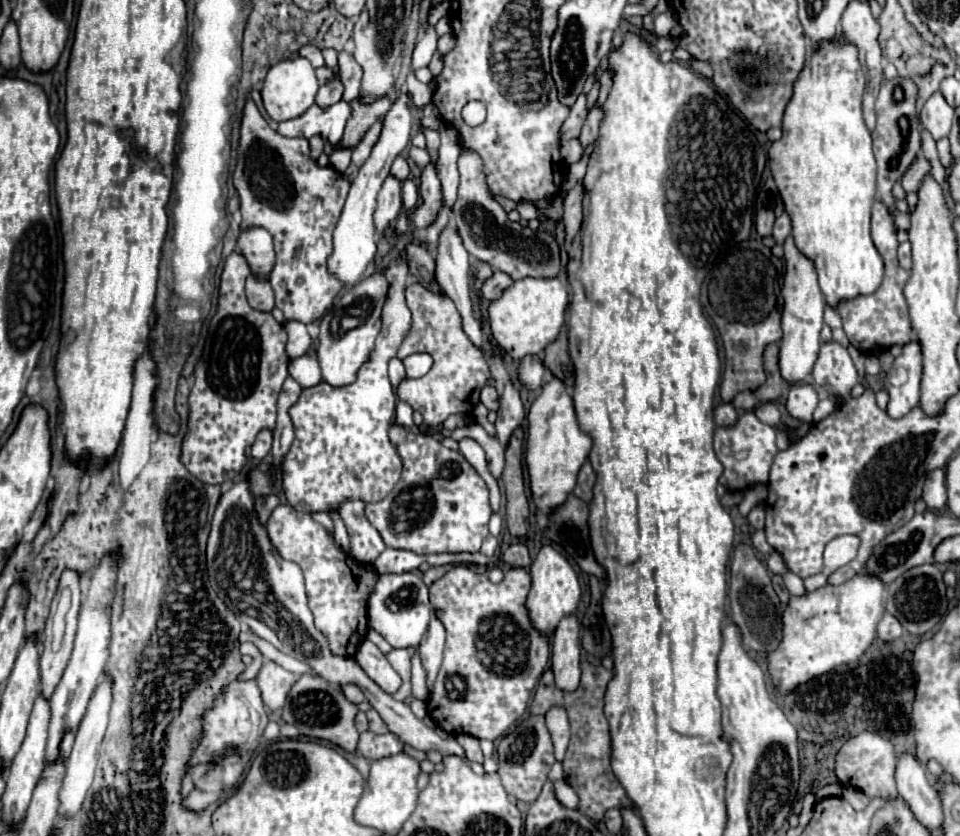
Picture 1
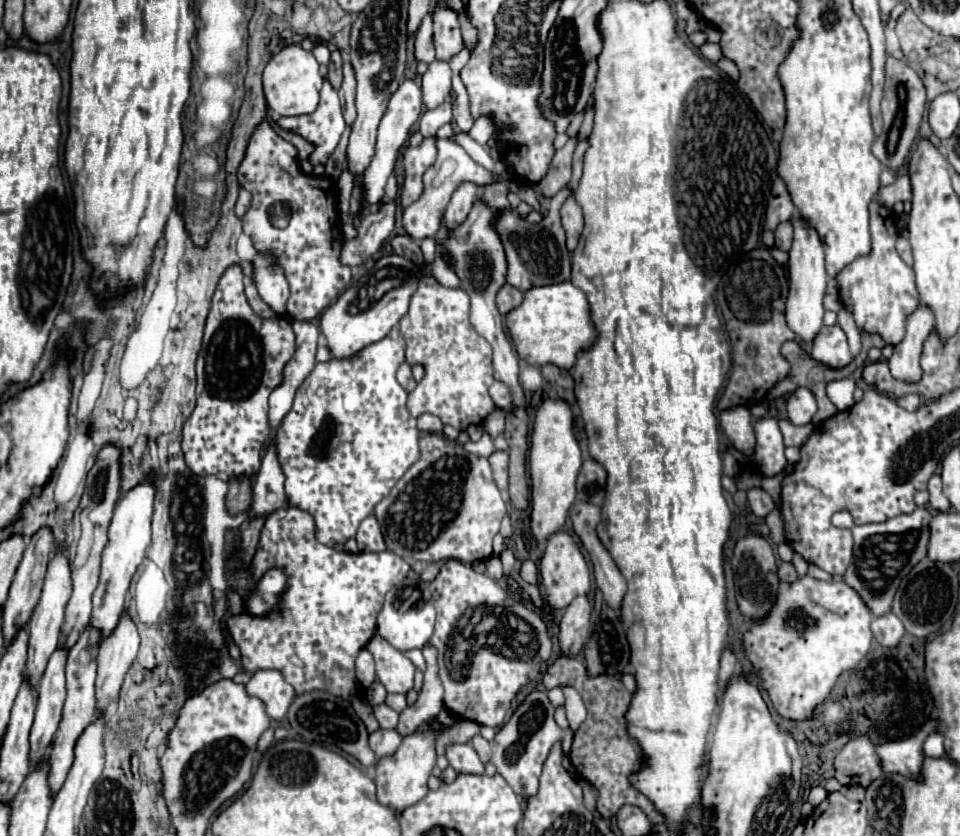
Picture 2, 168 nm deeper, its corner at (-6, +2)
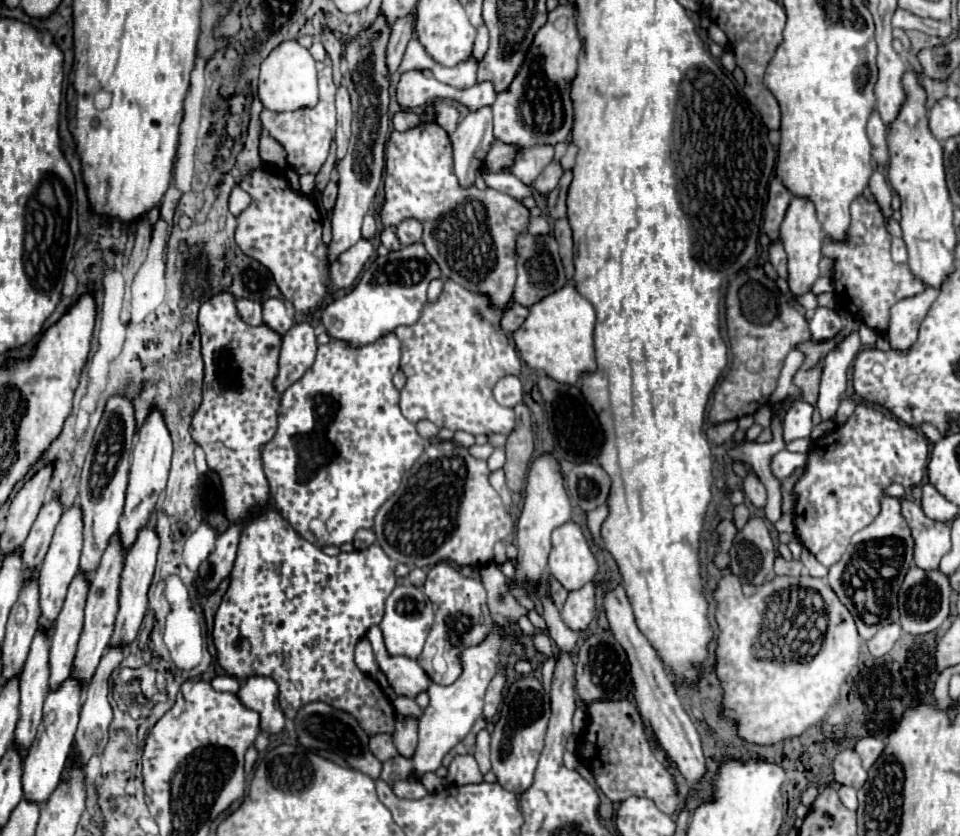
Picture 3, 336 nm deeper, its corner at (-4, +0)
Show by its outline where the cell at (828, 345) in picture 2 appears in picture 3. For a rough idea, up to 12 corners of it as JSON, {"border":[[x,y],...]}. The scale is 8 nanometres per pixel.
{"border":[[816,307],[808,323],[814,341],[832,339],[842,329],[834,309]]}

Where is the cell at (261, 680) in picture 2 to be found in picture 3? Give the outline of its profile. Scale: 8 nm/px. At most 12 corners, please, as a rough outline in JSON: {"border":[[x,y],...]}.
{"border":[[250,677],[238,699],[260,715],[260,729],[280,733],[284,713],[278,685],[270,677]]}

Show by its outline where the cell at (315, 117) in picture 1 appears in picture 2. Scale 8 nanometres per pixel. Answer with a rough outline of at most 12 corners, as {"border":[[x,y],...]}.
{"border":[[326,81],[318,109],[280,117],[278,125],[316,145],[326,163],[346,127],[338,93]]}

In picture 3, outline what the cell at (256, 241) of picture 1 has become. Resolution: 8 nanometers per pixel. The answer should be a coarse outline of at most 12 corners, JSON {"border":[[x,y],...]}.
{"border":[[280,299],[264,301],[264,325],[284,337],[292,327]]}

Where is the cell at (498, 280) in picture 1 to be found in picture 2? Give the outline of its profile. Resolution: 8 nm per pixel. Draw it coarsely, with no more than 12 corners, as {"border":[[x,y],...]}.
{"border":[[510,283],[496,295],[498,311],[506,315],[518,307],[524,293]]}

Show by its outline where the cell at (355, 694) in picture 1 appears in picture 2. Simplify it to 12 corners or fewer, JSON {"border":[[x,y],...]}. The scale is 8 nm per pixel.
{"border":[[362,649],[356,657],[356,681],[368,689],[376,679],[374,659]]}

